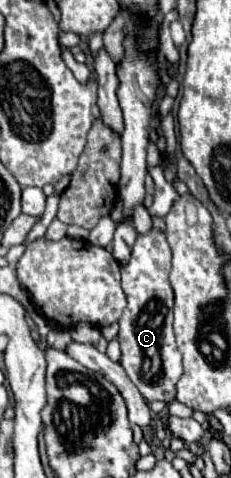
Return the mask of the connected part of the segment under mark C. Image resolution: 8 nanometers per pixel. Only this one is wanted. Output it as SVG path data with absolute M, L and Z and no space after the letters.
M152 227L148 233L140 233L132 247L126 265L120 265L124 275L122 289L128 297L128 305L120 319L120 365L138 387L146 401L170 403L176 399L176 383L182 377L182 353L176 347L172 333L172 307L174 291L168 281L172 269L172 249L166 241L166 233Z

